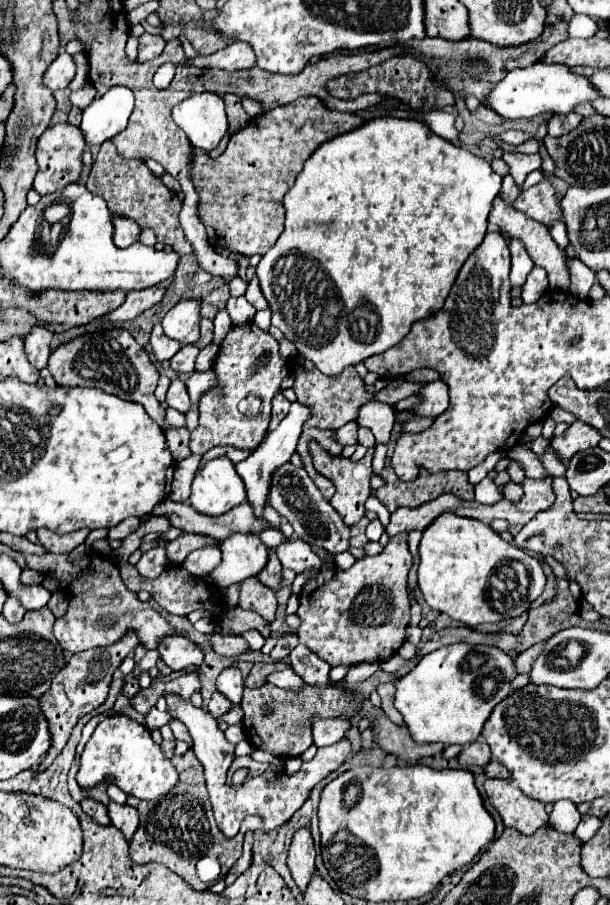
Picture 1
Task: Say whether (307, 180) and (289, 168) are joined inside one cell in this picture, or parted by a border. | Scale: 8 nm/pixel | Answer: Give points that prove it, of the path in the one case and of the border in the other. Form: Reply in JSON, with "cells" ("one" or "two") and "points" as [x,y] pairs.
{"cells":"two","points":[[286,214],[283,206],[285,194],[293,187],[299,172],[303,169],[305,162],[311,157],[311,154],[324,144]]}

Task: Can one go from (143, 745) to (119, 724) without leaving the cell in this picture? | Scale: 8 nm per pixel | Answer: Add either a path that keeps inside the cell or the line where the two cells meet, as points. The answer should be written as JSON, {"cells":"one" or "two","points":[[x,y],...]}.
{"cells":"one","points":[[129,738]]}

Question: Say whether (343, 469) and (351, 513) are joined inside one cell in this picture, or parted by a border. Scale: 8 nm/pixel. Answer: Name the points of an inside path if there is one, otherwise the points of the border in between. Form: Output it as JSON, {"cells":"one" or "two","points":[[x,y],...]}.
{"cells":"one","points":[[351,498]]}

